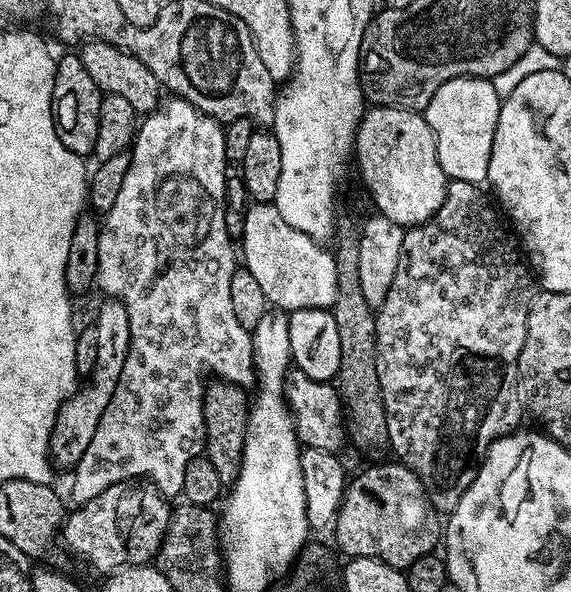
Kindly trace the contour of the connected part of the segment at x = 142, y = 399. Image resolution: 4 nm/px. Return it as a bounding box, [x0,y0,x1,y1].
[70,97,257,505]

